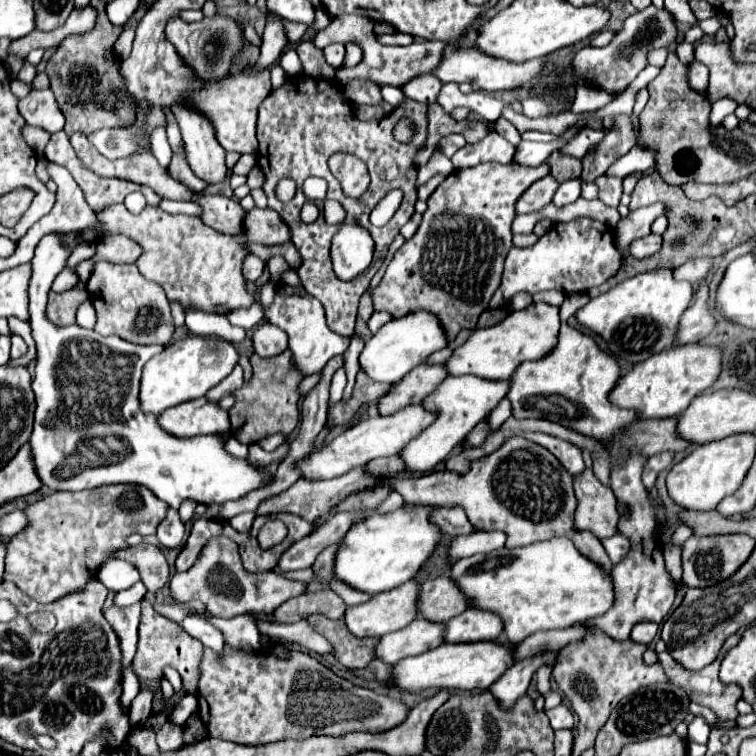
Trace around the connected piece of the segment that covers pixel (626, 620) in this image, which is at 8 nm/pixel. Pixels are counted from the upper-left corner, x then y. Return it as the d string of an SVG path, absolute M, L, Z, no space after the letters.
M630 456L628 460L624 460L624 464L620 468L616 468L610 474L612 490L614 490L616 498L620 502L630 504L630 514L620 518L618 530L632 540L632 550L626 556L626 560L620 562L618 566L614 566L614 570L612 570L614 590L616 590L614 606L604 616L583 623L583 625L590 624L602 628L616 640L628 640L634 624L640 624L644 620L660 624L662 616L668 614L668 610L674 602L674 596L676 596L676 586L674 586L672 576L666 570L662 548L658 546L658 542L654 538L654 528L656 528L658 520L656 520L654 508L648 500L648 490L644 488L642 480L640 480L644 462L646 462L646 458L642 458L642 456Z

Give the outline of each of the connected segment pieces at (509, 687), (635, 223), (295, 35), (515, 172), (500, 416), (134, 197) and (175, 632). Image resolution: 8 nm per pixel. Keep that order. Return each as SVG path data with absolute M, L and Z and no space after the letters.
M544 654L538 658L522 660L518 664L514 664L512 668L508 668L508 672L504 672L504 676L500 676L500 680L496 680L496 684L492 684L490 692L496 696L496 700L500 702L504 712L512 710L516 698L526 694L532 674L546 662L554 664L554 654Z
M650 204L646 208L638 208L634 212L630 212L626 218L622 218L614 232L616 232L616 248L622 256L622 264L626 260L628 254L628 246L632 244L632 240L636 238L644 238L650 234L650 224L654 222L654 218L664 214L664 204Z
M284 22L286 24L286 32L288 32L288 40L296 42L304 36L304 32L308 30L306 24L296 24L296 22Z
M542 162L536 168L526 168L520 164L478 164L464 170L454 170L428 198L428 210L422 214L422 222L418 232L404 242L404 246L394 254L392 262L386 268L384 278L372 290L374 310L384 310L392 314L392 318L400 318L404 314L416 310L432 312L448 336L448 342L456 338L462 328L476 328L478 316L488 308L488 302L496 288L500 286L504 260L508 250L512 248L512 232L510 224L516 216L514 204L522 196L522 192L536 180L550 174L550 164Z
M504 396L504 400L500 400L500 404L494 410L494 424L490 424L490 428L498 430L510 416L512 416L512 406L510 406L510 400Z
M132 192L132 194L126 196L124 204L126 204L126 208L128 208L132 214L140 214L140 212L144 210L144 206L146 206L146 200L144 200L144 196L142 196L140 192Z
M146 598L142 600L142 618L140 618L138 634L140 634L140 640L138 640L136 656L132 660L132 668L138 676L140 688L148 688L152 694L160 692L160 682L164 678L164 668L172 666L180 672L186 692L196 694L196 680L200 680L200 656L204 656L202 642L192 638L180 624L158 616L152 610L152 604Z

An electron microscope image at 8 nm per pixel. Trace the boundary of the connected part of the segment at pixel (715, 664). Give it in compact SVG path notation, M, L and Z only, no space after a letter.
M738 634L729 637L728 642L726 641L723 644L718 657L710 665L706 666L702 670L698 670L698 672L688 672L688 670L684 670L682 666L678 666L678 664L676 664L676 660L674 660L674 658L672 658L666 650L658 654L658 662L660 662L660 666L664 668L664 674L670 678L670 682L672 682L672 684L676 684L678 688L684 688L684 692L688 692L696 704L702 704L702 706L710 708L710 710L716 714L716 718L718 718L720 722L736 720L736 716L738 716L738 712L736 712L734 704L736 704L736 702L740 700L740 696L742 696L740 688L738 688L738 686L734 686L734 684L724 686L724 684L718 680L718 668L720 668L726 652L730 650L730 648L734 647L734 644L738 642L738 638L740 638Z

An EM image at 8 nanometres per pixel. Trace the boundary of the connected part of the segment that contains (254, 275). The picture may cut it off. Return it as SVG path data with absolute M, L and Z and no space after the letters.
M250 254L243 264L243 274L248 282L255 282L263 273L265 262Z

